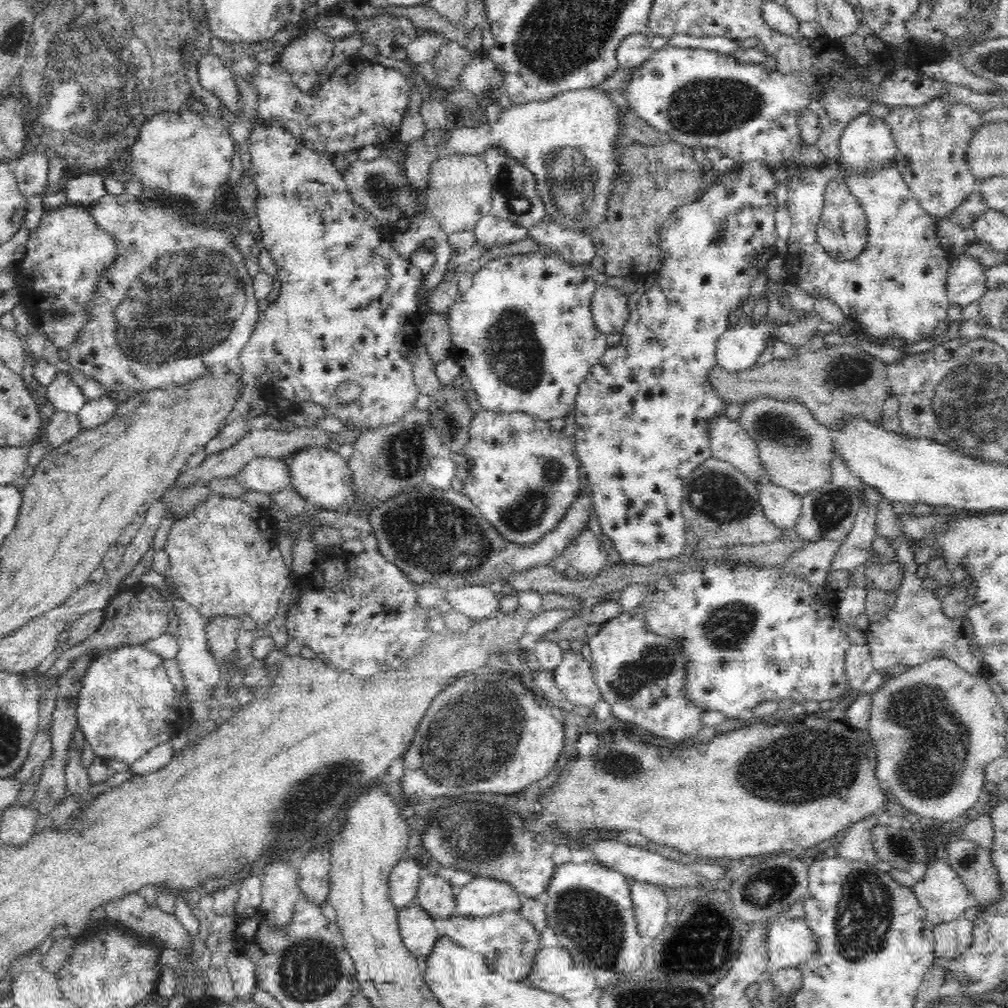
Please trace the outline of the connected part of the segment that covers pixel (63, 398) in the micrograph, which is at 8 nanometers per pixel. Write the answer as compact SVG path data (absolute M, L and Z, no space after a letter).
M58 370L54 380L47 386L45 400L49 400L57 411L76 414L87 401L83 390L73 382L68 374Z

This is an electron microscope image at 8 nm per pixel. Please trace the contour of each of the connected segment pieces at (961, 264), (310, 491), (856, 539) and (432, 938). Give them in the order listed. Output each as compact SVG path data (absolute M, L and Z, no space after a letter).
M954 255L947 274L947 298L951 304L967 307L985 294L984 267L974 258Z
M312 446L292 452L283 458L288 465L290 488L315 506L340 507L349 496L349 466L337 452Z
M863 486L866 500L859 508L852 530L844 538L840 550L836 553L831 568L853 570L865 562L876 561L874 542L874 503L881 498L874 489Z
M414 899L399 911L400 928L408 950L425 961L442 938L436 930L436 919Z

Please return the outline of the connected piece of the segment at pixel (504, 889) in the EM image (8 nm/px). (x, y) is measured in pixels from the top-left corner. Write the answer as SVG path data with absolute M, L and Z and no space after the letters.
M476 877L458 890L456 914L486 917L488 914L521 913L522 895L506 881Z

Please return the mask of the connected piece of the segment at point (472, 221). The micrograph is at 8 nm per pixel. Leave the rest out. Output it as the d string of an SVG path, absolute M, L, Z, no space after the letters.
M482 155L442 156L431 164L430 212L436 217L446 236L475 228L477 222L492 213L495 184Z

